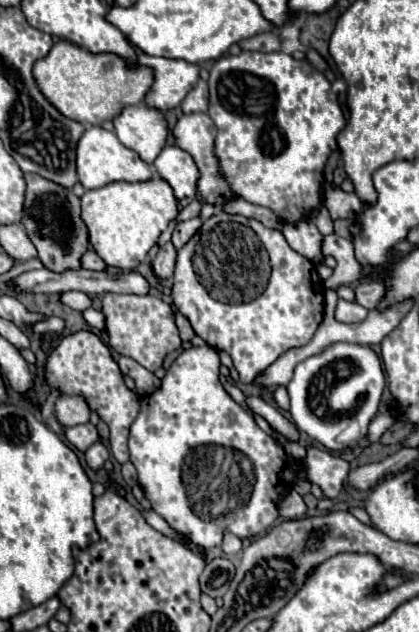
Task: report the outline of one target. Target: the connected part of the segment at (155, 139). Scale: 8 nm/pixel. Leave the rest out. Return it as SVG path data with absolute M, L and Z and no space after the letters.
M144 105L126 107L114 119L118 139L132 151L136 151L146 163L152 163L162 151L168 135L164 115L158 109Z

